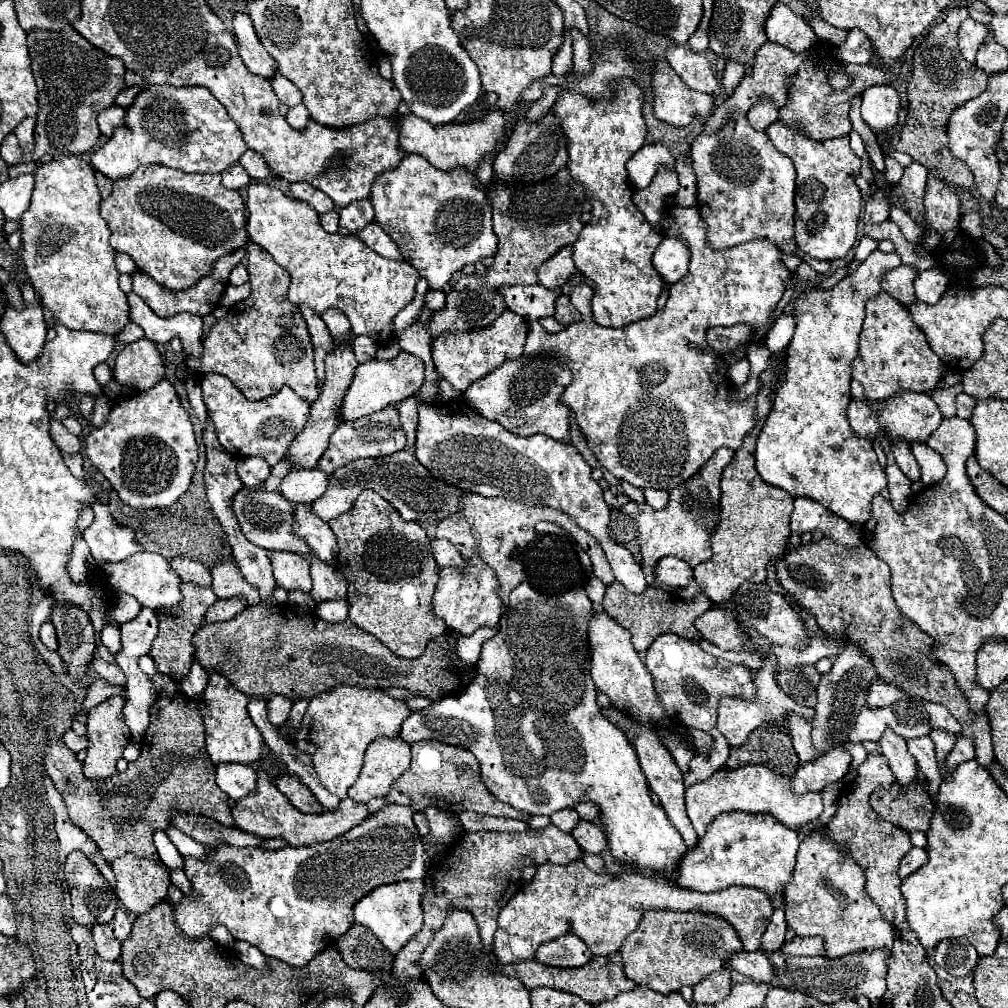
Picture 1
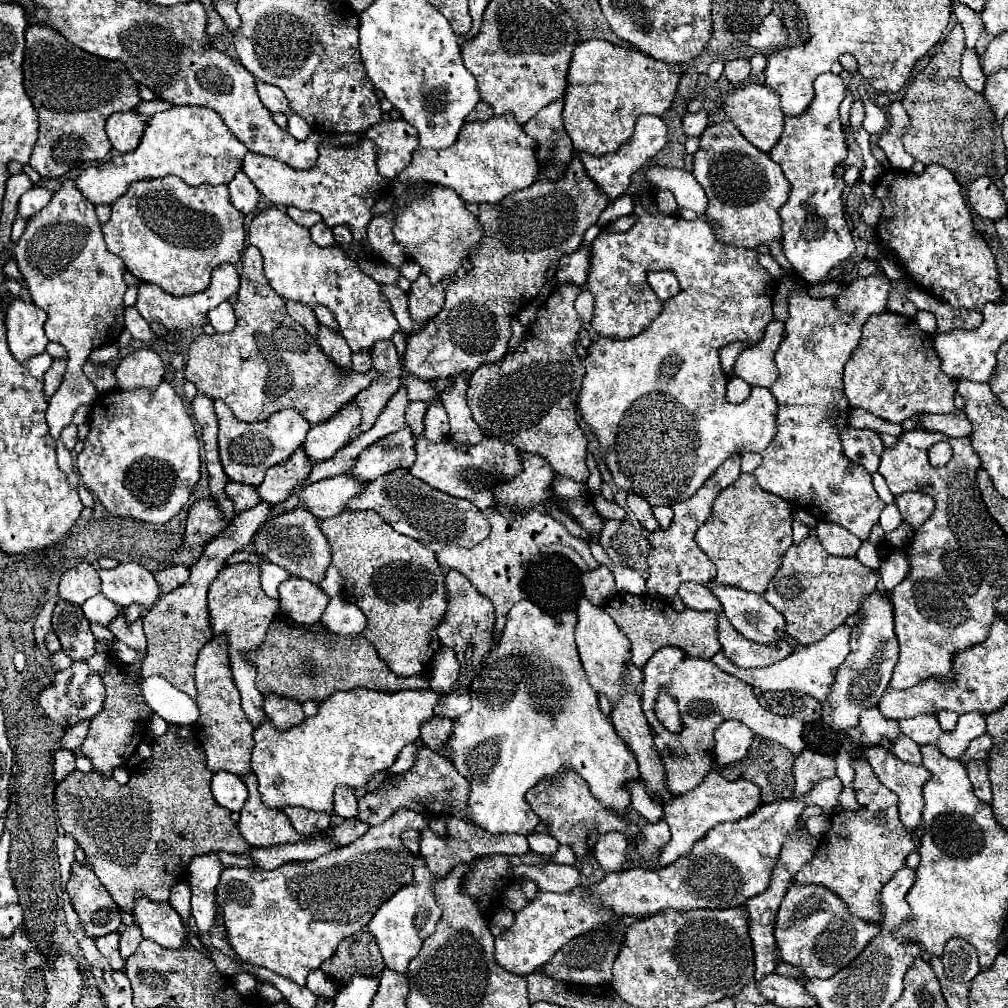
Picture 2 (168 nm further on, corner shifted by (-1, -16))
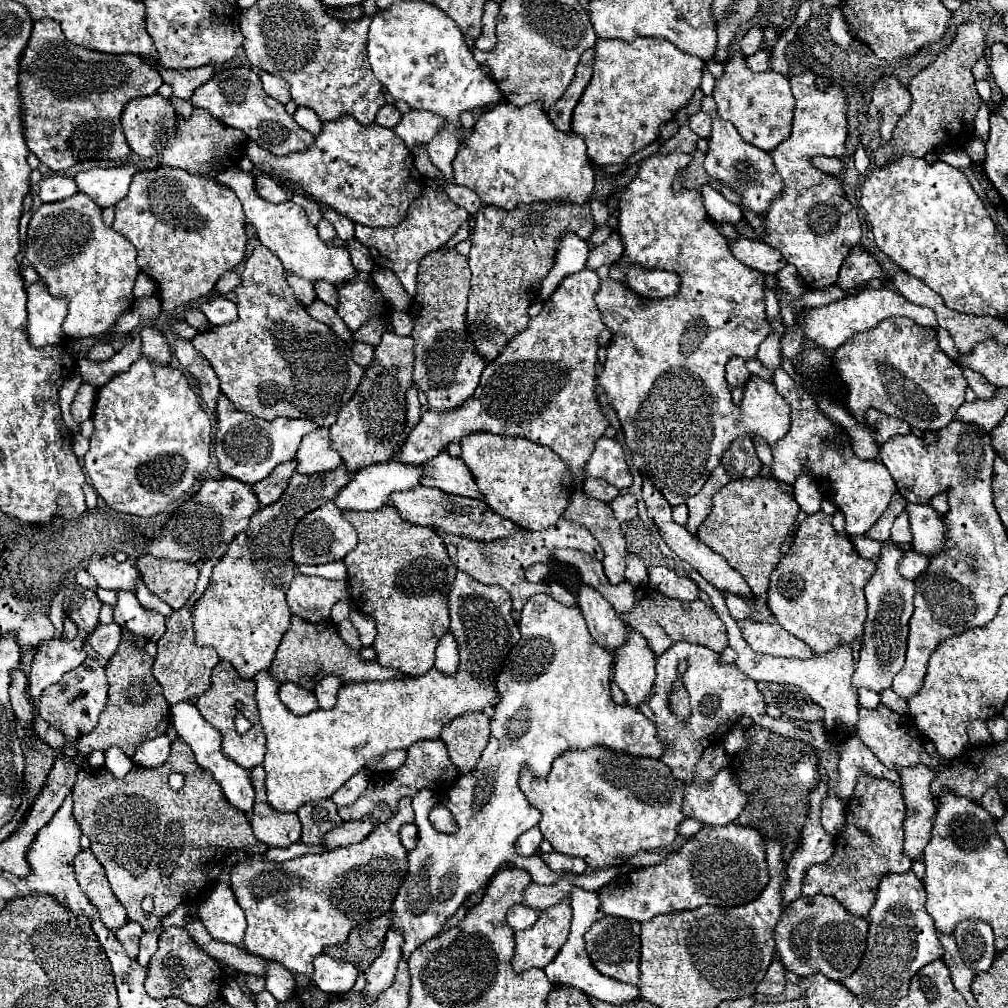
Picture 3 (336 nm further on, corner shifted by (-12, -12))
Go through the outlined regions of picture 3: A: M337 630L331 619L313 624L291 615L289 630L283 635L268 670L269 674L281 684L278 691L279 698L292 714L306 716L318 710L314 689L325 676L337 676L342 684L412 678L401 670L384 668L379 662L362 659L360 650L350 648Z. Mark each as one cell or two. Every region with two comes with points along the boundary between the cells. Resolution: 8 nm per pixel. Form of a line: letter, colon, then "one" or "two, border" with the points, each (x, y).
A: two, border (281, 684), (285, 681), (292, 681), (300, 687), (313, 691)

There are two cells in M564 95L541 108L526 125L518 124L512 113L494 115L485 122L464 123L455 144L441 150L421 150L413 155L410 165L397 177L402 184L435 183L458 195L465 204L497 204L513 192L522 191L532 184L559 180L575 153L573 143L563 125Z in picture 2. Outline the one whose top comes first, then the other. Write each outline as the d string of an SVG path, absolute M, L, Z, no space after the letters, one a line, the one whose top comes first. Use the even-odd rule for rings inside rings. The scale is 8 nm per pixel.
M561 95L523 125L524 132L538 141L536 156L541 160L541 176L537 183L559 180L575 153L563 125L563 104Z
M514 114L494 115L485 122L464 123L450 148L415 153L397 179L402 184L435 183L454 191L465 204L497 204L507 195L537 183L541 176L537 148L538 141L524 132Z

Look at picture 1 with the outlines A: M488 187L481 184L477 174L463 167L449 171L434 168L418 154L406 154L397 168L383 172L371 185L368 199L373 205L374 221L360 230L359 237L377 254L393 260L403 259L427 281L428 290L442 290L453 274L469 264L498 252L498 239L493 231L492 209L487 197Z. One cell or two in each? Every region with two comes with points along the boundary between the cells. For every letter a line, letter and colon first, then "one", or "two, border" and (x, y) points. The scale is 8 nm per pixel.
A: two, border (373, 221), (392, 239), (402, 258)

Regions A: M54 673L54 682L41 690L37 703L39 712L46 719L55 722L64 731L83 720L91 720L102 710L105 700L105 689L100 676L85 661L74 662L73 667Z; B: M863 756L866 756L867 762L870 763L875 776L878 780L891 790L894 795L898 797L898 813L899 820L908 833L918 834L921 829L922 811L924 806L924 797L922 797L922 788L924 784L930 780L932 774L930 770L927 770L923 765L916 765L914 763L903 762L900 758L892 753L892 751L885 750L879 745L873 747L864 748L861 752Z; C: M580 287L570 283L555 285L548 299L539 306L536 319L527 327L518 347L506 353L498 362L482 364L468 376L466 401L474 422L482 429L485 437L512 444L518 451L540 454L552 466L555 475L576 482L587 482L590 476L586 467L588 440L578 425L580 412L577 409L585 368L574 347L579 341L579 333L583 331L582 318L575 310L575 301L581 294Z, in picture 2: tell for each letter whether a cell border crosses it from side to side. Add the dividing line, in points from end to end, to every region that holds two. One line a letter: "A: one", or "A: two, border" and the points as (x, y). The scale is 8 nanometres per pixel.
A: one
B: one
C: one

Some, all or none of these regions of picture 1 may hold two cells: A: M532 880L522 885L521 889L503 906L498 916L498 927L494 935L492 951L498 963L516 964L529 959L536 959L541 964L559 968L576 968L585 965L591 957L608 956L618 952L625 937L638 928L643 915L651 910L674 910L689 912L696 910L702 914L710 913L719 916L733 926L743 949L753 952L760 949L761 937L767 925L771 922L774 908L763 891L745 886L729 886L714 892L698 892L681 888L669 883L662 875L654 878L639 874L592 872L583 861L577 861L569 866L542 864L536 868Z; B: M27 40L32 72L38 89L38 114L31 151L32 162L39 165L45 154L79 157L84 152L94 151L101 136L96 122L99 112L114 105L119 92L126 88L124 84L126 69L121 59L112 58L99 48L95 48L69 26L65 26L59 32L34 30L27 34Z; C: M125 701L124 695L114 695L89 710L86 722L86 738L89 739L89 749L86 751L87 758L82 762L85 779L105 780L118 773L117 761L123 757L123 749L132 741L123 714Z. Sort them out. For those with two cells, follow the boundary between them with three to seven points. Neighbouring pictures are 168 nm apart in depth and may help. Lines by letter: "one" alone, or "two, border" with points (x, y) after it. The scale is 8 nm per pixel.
A: two, border (593, 956), (584, 943), (573, 932), (568, 931), (545, 941), (534, 953), (535, 958)
B: one
C: one

